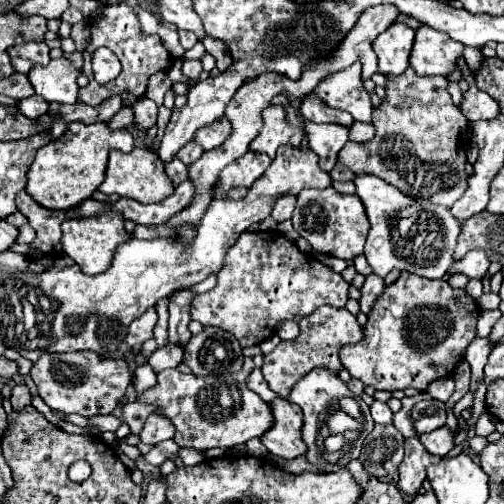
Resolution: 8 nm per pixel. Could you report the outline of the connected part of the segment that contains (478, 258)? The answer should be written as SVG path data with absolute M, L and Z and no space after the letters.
M469 251L465 259L457 261L451 267L451 273L465 273L469 279L483 279L489 269L489 259L485 259L483 251Z

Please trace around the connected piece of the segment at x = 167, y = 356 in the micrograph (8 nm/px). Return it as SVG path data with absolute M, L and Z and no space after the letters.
M167 343L165 347L159 347L151 357L149 357L149 365L153 367L155 373L163 371L163 369L171 369L177 367L183 359L183 345L179 343Z

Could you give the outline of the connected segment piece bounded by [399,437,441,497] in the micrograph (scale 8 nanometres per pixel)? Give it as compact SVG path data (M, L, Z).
M417 437L405 439L405 459L399 465L399 489L405 495L417 495L427 477L427 467L439 461L441 457L429 455Z

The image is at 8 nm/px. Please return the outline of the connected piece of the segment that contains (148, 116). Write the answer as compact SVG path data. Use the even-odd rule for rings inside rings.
M143 99L137 101L133 105L135 109L135 125L139 125L137 129L151 129L157 123L157 105L151 99Z

